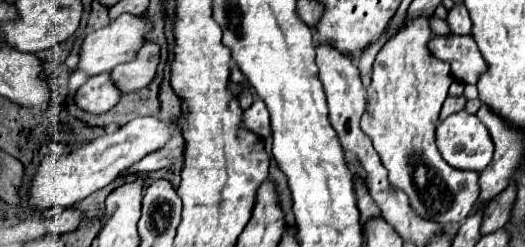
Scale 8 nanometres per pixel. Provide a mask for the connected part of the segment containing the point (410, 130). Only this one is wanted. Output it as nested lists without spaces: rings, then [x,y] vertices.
[[[415,17],[381,47],[373,65],[373,81],[367,89],[367,111],[361,117],[361,129],[371,137],[389,171],[391,185],[409,195],[411,207],[425,219],[449,225],[461,223],[473,211],[479,197],[479,175],[449,167],[437,149],[435,127],[453,77],[449,63],[437,61],[429,51],[431,39],[429,17]]]

